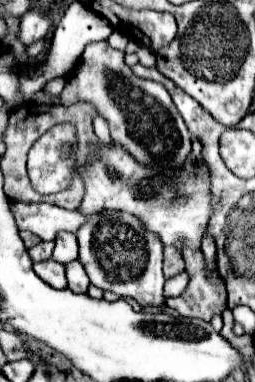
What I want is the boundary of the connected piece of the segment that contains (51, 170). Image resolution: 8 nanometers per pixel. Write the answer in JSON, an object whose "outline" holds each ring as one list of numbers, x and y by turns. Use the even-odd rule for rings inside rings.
{"outline":[[57,124,33,144,29,152,27,170,29,170,31,186,39,194,55,194,71,188,75,164,63,164,61,160,63,144,69,140,75,140,73,124]]}

